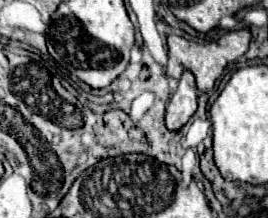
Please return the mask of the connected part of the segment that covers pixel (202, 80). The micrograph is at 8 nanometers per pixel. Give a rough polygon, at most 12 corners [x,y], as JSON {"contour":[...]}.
{"contour":[[250,30],[198,44],[168,36],[166,76],[196,76],[208,92],[226,64],[248,50]]}

